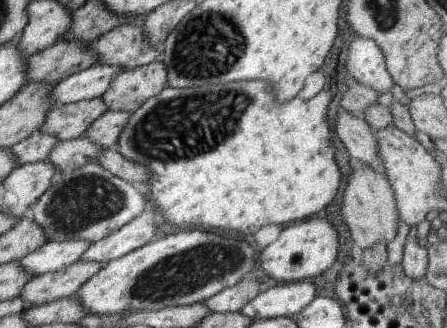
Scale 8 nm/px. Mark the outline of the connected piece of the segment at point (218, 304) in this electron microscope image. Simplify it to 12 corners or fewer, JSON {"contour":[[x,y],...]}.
{"contour":[[246,276],[203,303],[214,312],[239,311],[260,293],[260,282]]}

